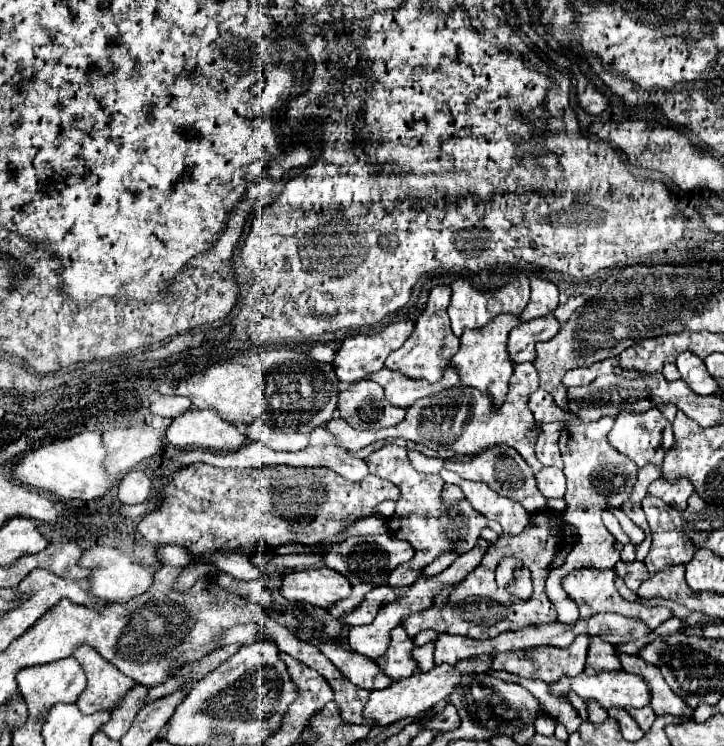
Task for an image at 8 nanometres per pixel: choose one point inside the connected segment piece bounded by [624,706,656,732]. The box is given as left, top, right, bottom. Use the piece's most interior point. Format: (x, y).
(645, 716)

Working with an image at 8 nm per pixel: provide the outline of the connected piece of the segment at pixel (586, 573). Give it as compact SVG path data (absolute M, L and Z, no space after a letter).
M598 568L572 570L568 576L562 578L562 588L578 604L580 618L590 618L600 612L616 612L616 614L630 616L630 618L642 618L650 628L656 628L660 624L660 618L662 618L660 608L646 608L638 602L628 602L618 594L618 590L614 586L614 570L598 570Z

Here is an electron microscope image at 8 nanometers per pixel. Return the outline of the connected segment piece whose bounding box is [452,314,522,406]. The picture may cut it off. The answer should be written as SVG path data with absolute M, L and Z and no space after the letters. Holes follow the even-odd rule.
M498 314L498 318L494 318L494 322L488 322L486 328L482 328L482 330L464 330L464 334L460 338L460 350L452 358L452 364L456 366L456 370L460 374L462 386L490 392L496 406L500 406L504 402L504 396L508 392L508 380L514 370L514 362L510 362L510 354L506 348L508 334L520 322L522 322L520 316L514 318L512 314ZM478 366L484 372L478 372Z

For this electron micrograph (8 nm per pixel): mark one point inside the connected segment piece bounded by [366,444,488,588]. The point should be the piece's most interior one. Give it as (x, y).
(420, 519)

